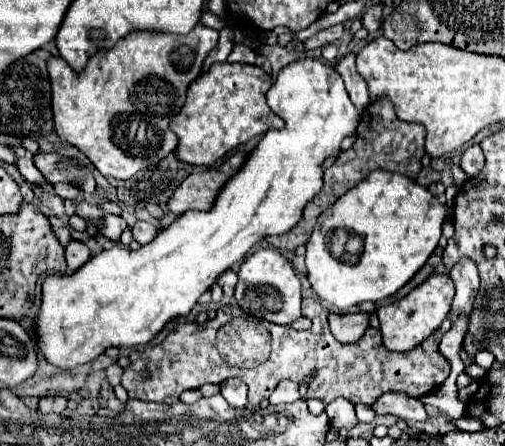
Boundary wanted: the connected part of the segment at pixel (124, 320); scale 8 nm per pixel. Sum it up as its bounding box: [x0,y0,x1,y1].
[34,58,360,368]

